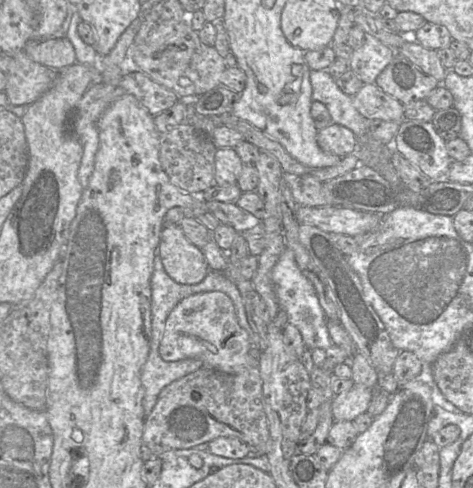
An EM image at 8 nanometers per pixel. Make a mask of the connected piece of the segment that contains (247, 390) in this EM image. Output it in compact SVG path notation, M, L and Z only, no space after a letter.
M203 366L164 387L150 414L145 417L141 456L143 461L160 457L170 450L208 444L219 437L237 437L249 448L249 455L262 457L268 450L269 425L263 405L262 379L258 367L250 367L236 374L227 374Z

